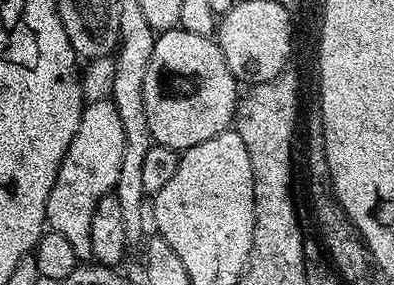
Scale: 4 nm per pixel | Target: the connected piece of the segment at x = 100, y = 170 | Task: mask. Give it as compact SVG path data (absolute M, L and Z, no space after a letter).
M112 99L88 101L82 107L79 130L75 130L75 138L71 138L71 146L67 146L67 154L59 166L55 186L51 186L51 194L45 207L48 227L63 234L63 238L67 238L71 246L75 246L78 261L88 261L93 255L91 218L95 215L95 206L99 206L99 198L117 187L119 166L123 166L124 145L123 122Z

